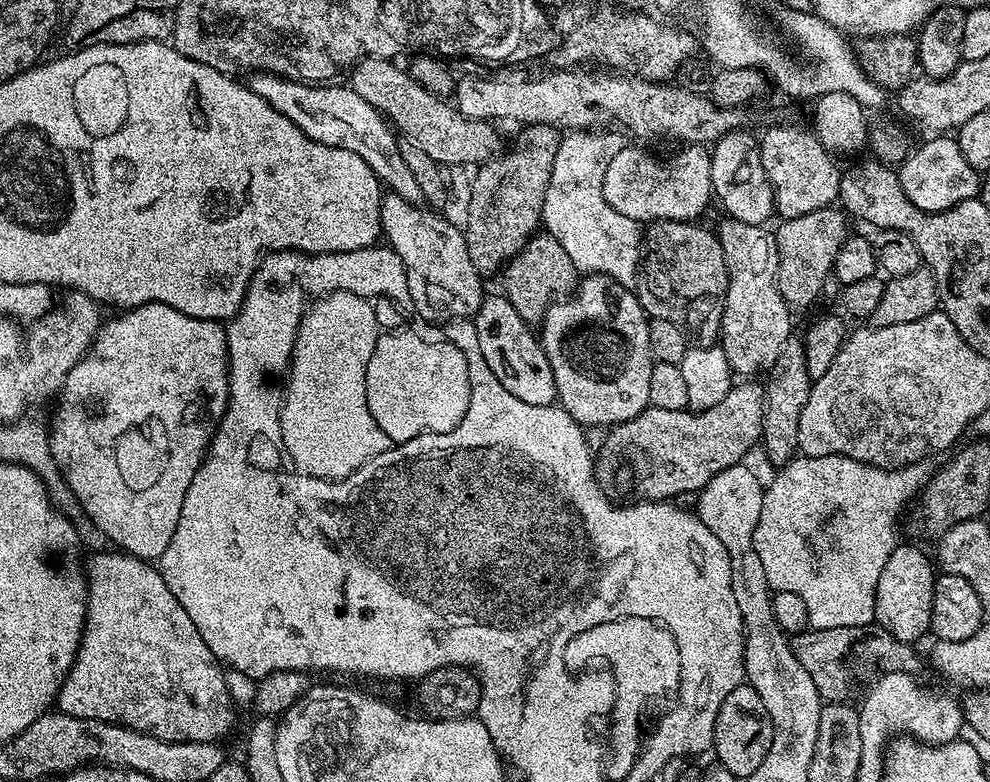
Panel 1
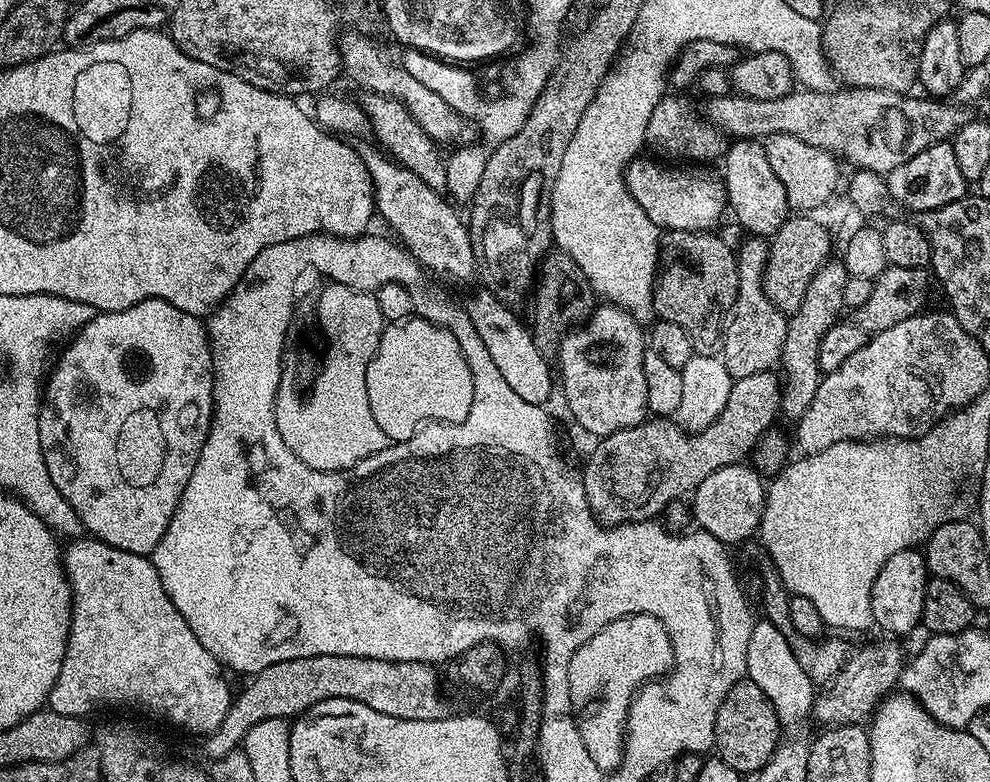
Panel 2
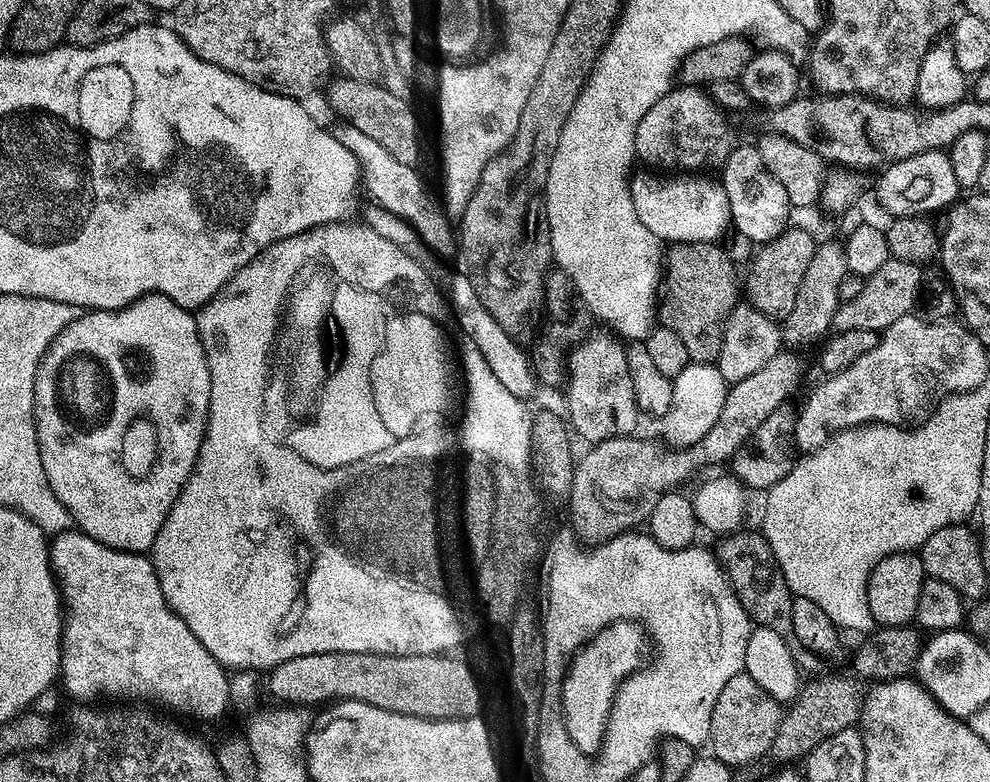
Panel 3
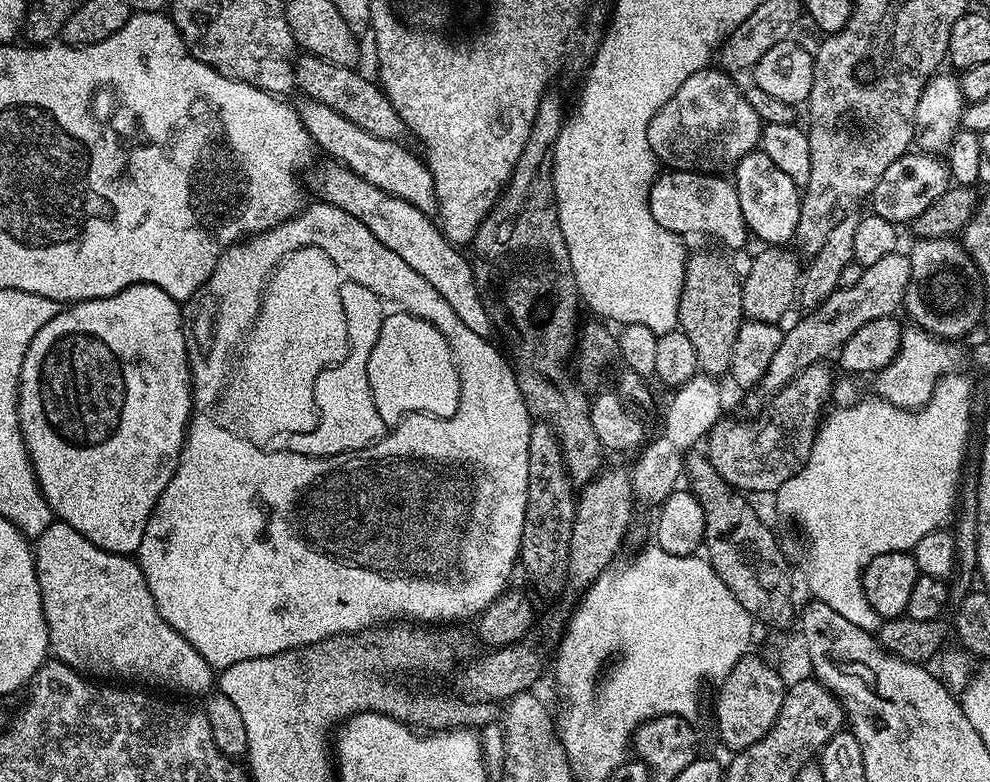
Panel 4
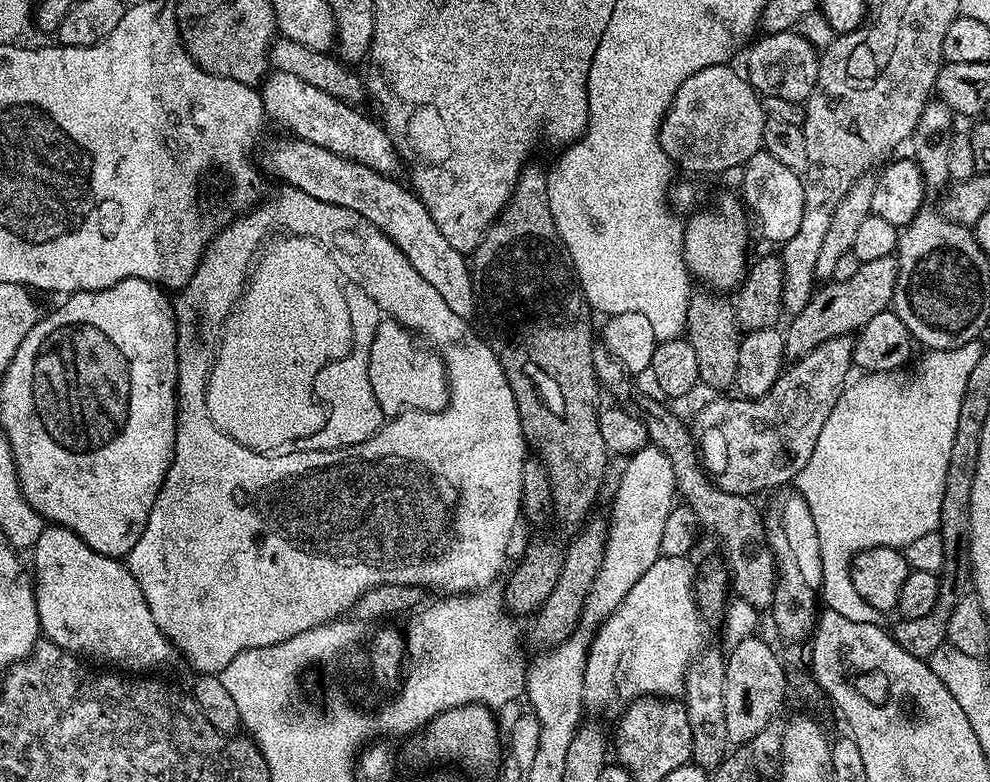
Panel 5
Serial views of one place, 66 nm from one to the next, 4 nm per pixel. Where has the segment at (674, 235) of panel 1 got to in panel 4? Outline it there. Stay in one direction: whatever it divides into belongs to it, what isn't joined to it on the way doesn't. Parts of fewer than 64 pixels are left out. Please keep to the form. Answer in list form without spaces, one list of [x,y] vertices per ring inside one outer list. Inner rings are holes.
[[[695,252],[688,257],[684,267],[684,285],[678,302],[678,328],[690,338],[694,346],[694,354],[698,354],[698,369],[703,375],[720,378],[732,367],[734,358],[734,338],[738,338],[738,330],[745,319],[744,307],[742,306],[742,280],[734,269],[728,265],[724,256],[716,252]]]

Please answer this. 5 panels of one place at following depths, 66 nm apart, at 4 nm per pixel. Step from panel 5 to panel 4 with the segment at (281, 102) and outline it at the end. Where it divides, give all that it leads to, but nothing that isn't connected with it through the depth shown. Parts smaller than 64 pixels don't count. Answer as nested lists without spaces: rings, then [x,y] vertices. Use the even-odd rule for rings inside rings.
[[[305,99],[304,105],[299,105],[298,111],[306,130],[312,138],[313,145],[320,147],[333,161],[339,162],[354,174],[366,178],[368,182],[374,182],[386,194],[394,194],[414,206],[418,210],[429,214],[437,211],[436,191],[434,190],[434,178],[430,174],[427,164],[419,155],[416,156],[408,149],[403,148],[403,143],[395,140],[383,140],[374,138],[362,126],[354,126],[350,118],[342,118],[338,110],[332,110],[317,100]]]

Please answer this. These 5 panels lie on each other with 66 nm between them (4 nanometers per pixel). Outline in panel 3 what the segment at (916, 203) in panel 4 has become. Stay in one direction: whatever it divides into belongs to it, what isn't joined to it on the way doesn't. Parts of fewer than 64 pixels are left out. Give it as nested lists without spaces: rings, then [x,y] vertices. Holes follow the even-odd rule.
[[[937,150],[935,152],[923,152],[922,154],[914,154],[910,158],[902,158],[901,160],[893,160],[887,165],[888,168],[876,180],[876,200],[889,212],[889,217],[898,216],[928,216],[936,214],[939,208],[947,209],[956,203],[961,195],[962,189],[958,178],[954,178],[954,169],[950,167],[950,158],[947,151]]]

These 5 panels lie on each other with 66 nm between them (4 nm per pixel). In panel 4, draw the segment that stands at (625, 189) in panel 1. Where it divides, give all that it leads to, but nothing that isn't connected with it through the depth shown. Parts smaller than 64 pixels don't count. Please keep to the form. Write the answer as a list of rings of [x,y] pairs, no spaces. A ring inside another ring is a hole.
[[[664,170],[652,183],[648,205],[650,214],[654,214],[654,222],[671,232],[677,232],[681,238],[688,238],[691,232],[705,232],[708,236],[717,236],[728,248],[740,248],[750,240],[748,223],[742,218],[742,206],[738,206],[736,185],[731,179],[723,180],[723,175],[707,172],[681,172]]]

